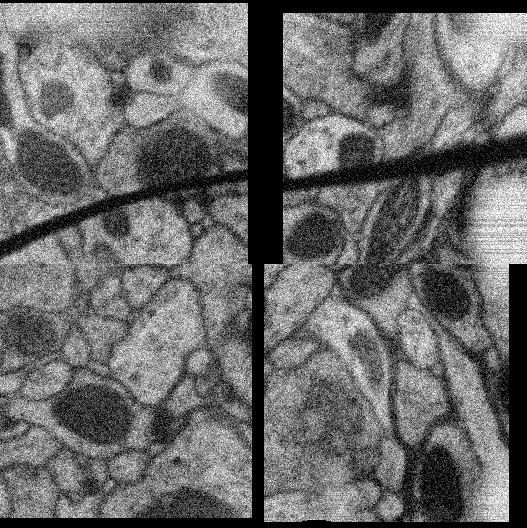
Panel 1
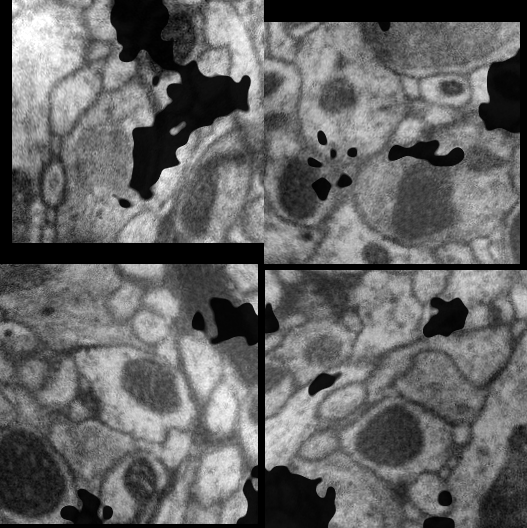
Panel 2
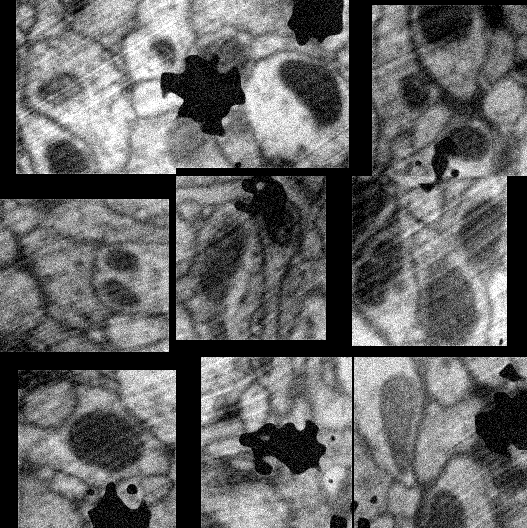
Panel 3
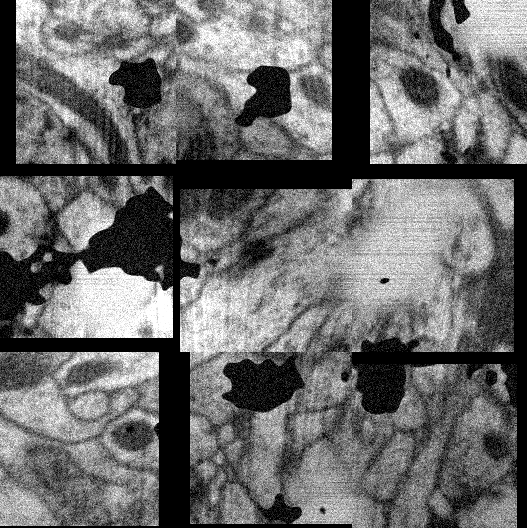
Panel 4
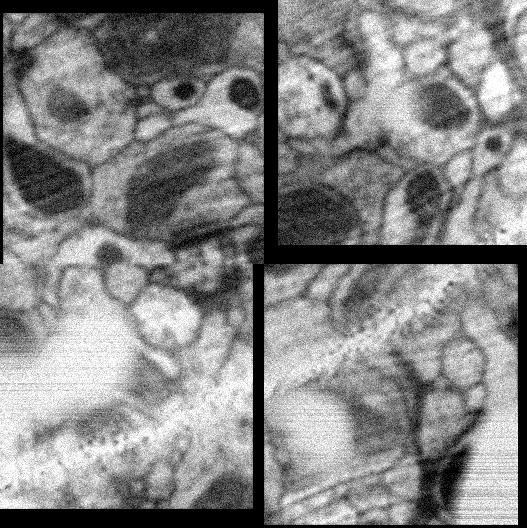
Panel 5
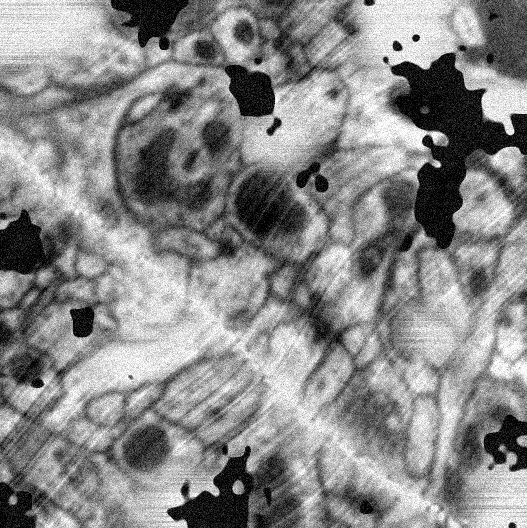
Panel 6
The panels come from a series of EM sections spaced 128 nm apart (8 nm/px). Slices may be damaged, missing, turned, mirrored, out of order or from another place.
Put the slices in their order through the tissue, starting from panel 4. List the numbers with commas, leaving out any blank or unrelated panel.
4, 6, 2, 5, 1, 3

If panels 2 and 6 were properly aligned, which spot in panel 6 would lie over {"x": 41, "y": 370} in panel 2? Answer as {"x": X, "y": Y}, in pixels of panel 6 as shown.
{"x": 306, "y": 101}

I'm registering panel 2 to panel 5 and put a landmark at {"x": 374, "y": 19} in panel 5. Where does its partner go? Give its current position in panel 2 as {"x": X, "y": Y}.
{"x": 104, "y": 299}

